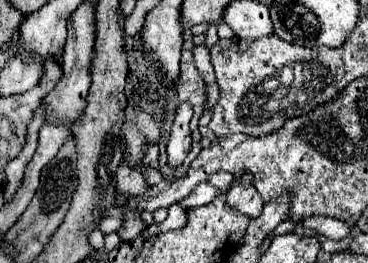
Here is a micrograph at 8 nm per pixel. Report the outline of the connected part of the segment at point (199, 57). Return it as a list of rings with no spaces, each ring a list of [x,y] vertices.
[[[195,47],[193,49],[193,61],[195,61],[195,67],[197,71],[201,73],[203,81],[207,85],[211,85],[215,81],[215,71],[213,71],[213,65],[211,65],[211,57],[209,57],[209,49],[207,47]]]

